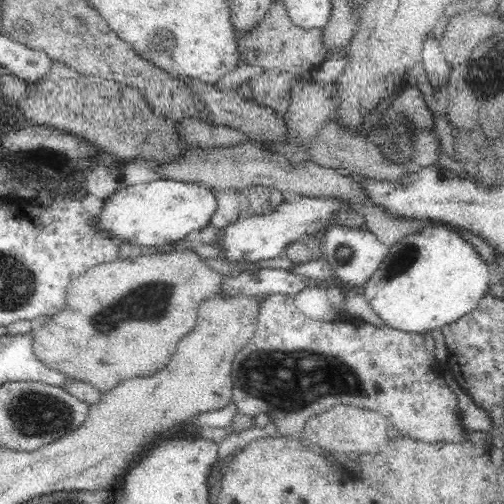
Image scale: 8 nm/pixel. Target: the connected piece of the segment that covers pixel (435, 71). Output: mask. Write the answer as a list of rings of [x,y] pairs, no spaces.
[[[432,33],[425,36],[420,59],[424,72],[435,89],[449,79],[450,67],[446,65],[439,40]]]

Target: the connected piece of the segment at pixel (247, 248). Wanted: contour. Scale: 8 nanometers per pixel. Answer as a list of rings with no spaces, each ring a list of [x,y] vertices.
[[[293,197],[293,201],[282,202],[282,204],[271,215],[238,215],[237,220],[230,222],[225,231],[224,241],[216,243],[227,250],[228,260],[270,260],[282,254],[284,247],[294,241],[297,237],[314,232],[322,232],[324,228],[332,224],[332,220],[340,210],[346,210],[347,206],[333,198],[300,198]]]

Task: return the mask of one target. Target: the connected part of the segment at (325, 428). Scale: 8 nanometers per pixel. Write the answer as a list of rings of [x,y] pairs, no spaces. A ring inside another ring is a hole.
[[[336,403],[323,413],[311,416],[303,426],[301,438],[318,444],[322,453],[343,452],[350,457],[362,454],[378,454],[389,439],[389,422],[379,412],[356,405]]]

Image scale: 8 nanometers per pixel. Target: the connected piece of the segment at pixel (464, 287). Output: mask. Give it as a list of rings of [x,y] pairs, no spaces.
[[[427,225],[422,232],[408,234],[390,247],[388,256],[360,287],[358,293],[364,297],[370,308],[373,308],[384,325],[406,334],[425,335],[460,320],[479,306],[482,297],[488,294],[489,290],[486,267],[478,253],[454,231]]]

